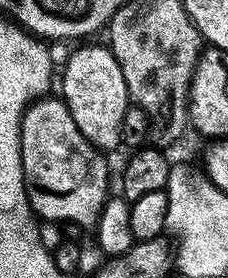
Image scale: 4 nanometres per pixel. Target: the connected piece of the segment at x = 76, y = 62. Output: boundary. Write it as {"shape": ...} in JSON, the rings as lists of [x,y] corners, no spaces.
{"shape":[[[109,45],[82,46],[71,52],[70,59],[62,70],[60,97],[68,112],[72,112],[76,128],[84,132],[86,139],[97,150],[111,152],[110,150],[119,149],[124,112],[132,103],[128,88],[124,84],[124,76],[120,73],[120,64],[116,64],[116,56],[112,56]]]}

